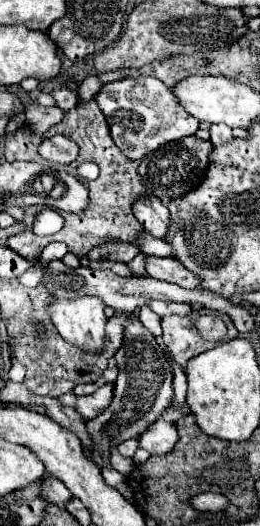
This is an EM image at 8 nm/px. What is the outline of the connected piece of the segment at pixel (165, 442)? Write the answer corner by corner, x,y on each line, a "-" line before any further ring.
162,417
150,429
146,429
146,433
140,435
140,447
150,455
166,455
174,449
176,443
178,431
174,429
174,423
168,423

